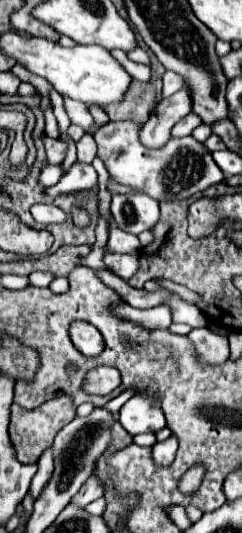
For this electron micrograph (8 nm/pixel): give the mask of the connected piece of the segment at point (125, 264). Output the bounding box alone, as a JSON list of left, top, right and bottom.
[103,245,139,279]

